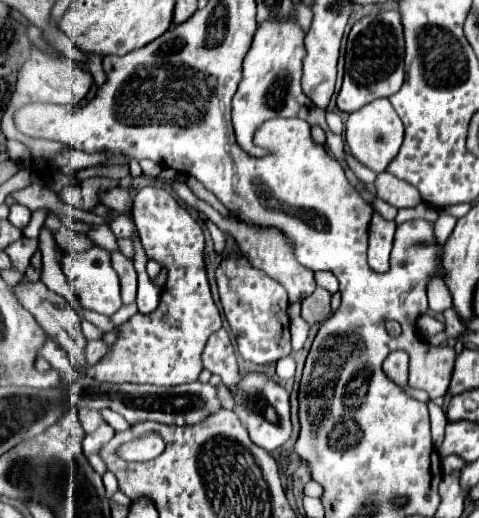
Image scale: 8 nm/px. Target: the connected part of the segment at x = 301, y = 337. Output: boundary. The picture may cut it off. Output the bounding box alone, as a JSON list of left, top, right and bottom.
[291,317,309,351]

